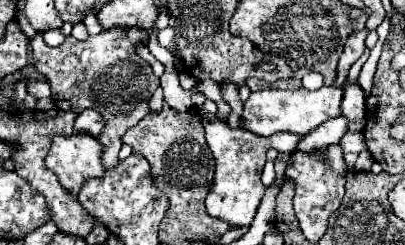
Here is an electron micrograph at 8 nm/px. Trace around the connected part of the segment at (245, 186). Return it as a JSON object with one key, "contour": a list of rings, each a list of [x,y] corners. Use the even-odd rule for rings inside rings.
{"contour":[[[213,114],[201,116],[201,124],[205,128],[205,138],[207,138],[209,150],[213,152],[213,158],[217,162],[215,182],[205,200],[207,212],[215,218],[225,220],[231,226],[249,226],[253,222],[257,206],[265,194],[265,186],[261,184],[263,168],[259,168],[265,164],[265,152],[273,148],[280,152],[291,153],[296,150],[301,136],[279,132],[269,138],[263,138],[263,136],[257,136],[243,128],[231,128],[225,120],[219,120]]]}

